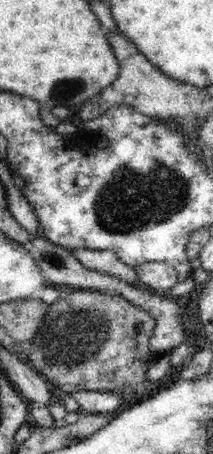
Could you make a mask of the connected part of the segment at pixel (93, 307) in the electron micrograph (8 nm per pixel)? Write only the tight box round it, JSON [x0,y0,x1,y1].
[28,289,155,398]

